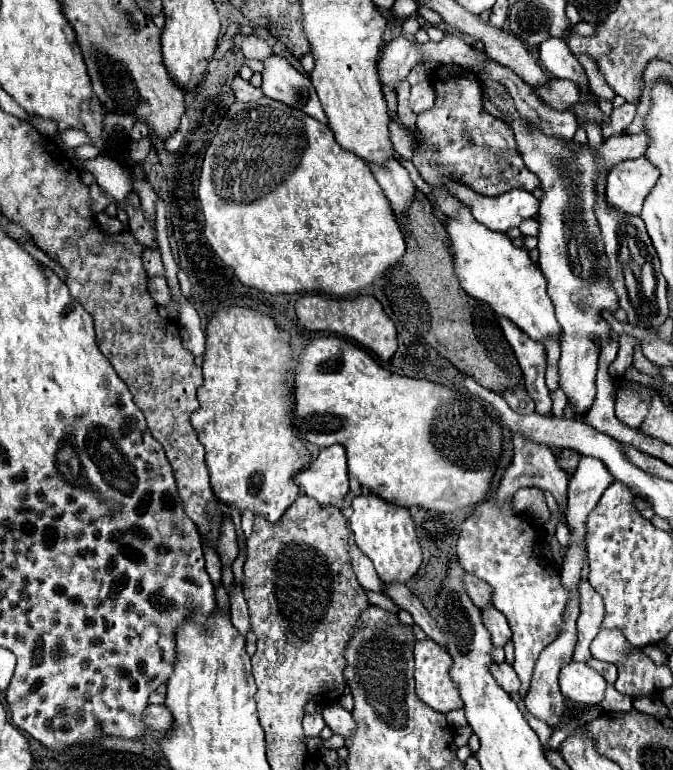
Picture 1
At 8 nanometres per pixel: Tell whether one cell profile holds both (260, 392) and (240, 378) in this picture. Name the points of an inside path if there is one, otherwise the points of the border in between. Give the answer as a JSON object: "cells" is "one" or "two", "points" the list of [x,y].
{"cells":"one","points":[[250,384]]}

